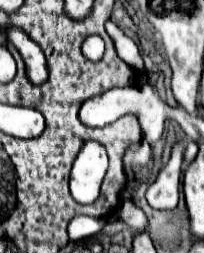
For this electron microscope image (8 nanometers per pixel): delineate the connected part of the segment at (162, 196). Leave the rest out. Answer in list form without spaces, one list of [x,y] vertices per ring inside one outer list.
[[[178,141],[172,149],[172,157],[166,167],[160,171],[154,183],[146,191],[146,199],[154,209],[174,209],[178,205],[178,185],[182,171],[182,147],[184,141]]]

